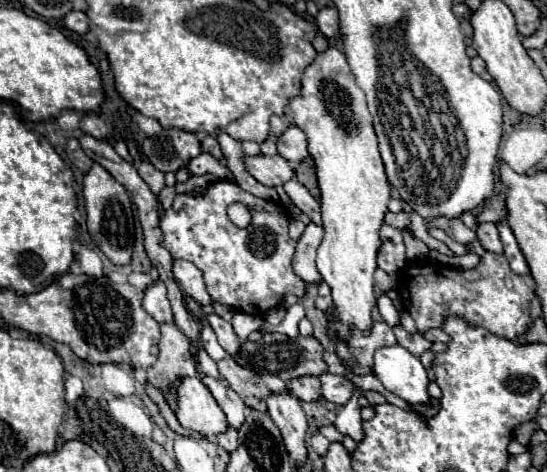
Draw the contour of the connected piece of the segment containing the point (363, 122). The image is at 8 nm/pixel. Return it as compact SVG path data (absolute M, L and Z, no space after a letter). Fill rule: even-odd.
M329 47L327 51L319 53L317 59L305 68L298 96L291 99L289 111L295 119L295 125L303 129L309 139L309 153L315 161L321 189L325 237L317 251L317 269L323 281L333 291L333 313L339 319L329 325L329 333L333 339L341 337L343 341L347 341L349 325L367 331L373 323L373 273L377 269L377 251L381 245L379 227L383 225L383 215L387 213L391 185L387 181L385 167L377 149L373 117L368 109L366 97L355 85L347 59L339 49ZM326 81L337 83L338 88L347 93L345 118L354 125L352 131L343 125L341 117L333 115L331 104L327 107L320 86Z

